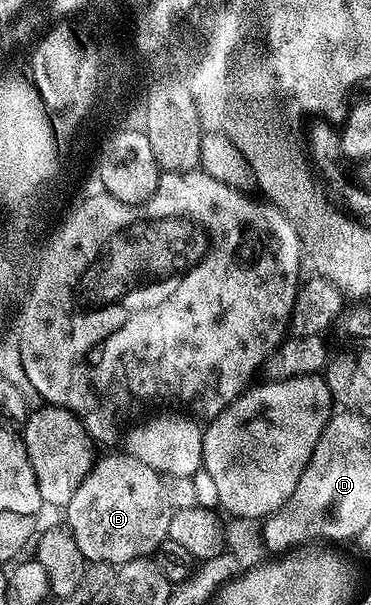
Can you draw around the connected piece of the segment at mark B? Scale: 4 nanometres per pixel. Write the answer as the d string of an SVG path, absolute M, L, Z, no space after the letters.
M119 452L107 458L99 457L88 476L76 488L72 500L64 508L64 525L76 540L76 548L86 557L87 563L106 562L109 566L119 567L137 558L150 558L167 538L171 509L166 505L166 486L163 475L157 474L148 464L140 464L130 454Z

